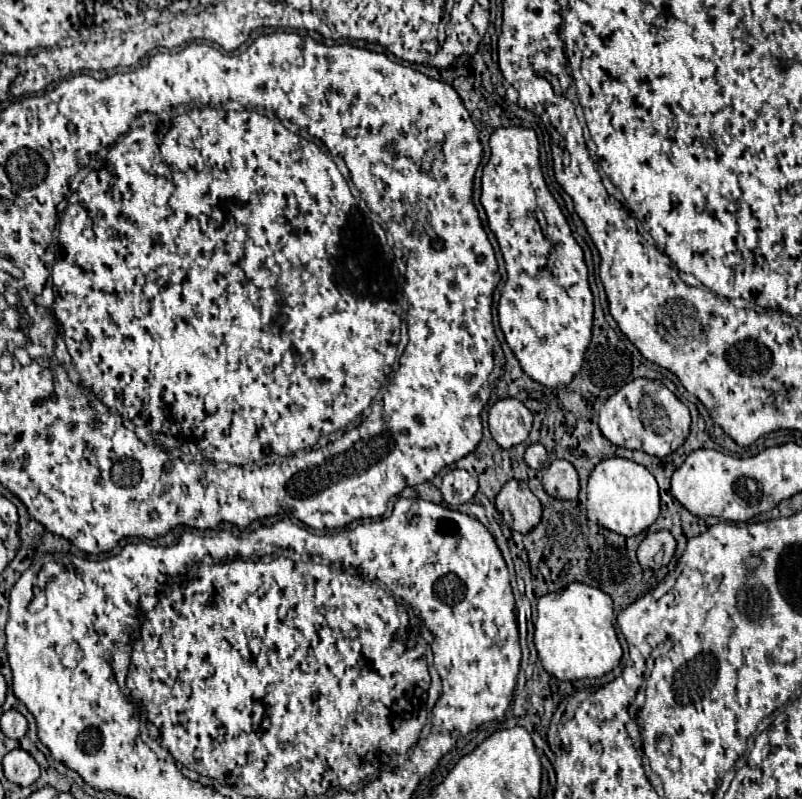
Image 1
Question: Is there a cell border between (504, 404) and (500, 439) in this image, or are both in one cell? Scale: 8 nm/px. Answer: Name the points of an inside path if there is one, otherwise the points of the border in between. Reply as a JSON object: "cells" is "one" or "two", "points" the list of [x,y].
{"cells":"one","points":[[501,422]]}

